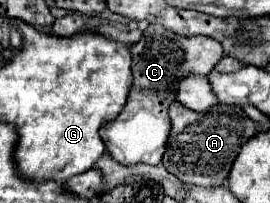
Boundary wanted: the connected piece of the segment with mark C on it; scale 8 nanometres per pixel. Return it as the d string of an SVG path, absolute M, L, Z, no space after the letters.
M158 23L148 25L142 39L130 47L132 53L132 85L128 91L128 101L122 113L100 129L100 137L106 151L122 165L148 163L158 165L166 151L166 139L170 133L168 107L174 103L172 89L186 75L198 73L208 75L214 65L224 57L222 45L206 35L178 37Z

